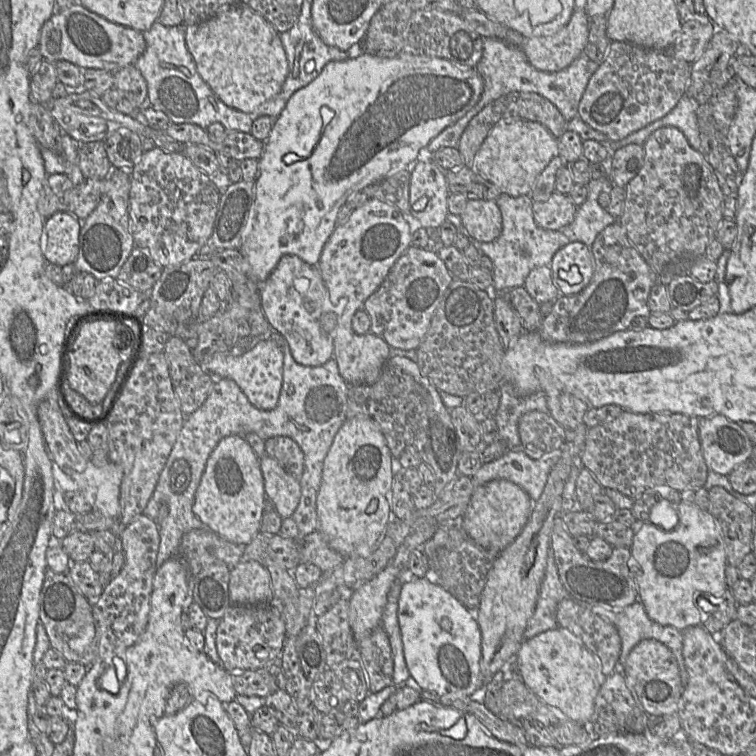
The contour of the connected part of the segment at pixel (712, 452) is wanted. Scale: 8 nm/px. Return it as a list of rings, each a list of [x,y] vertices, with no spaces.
[[[724,415],[699,418],[698,432],[702,454],[708,470],[728,476],[737,465],[751,457],[754,444],[738,423],[729,420]]]

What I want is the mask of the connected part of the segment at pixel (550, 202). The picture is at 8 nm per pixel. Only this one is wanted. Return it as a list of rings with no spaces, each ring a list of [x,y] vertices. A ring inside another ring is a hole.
[[[555,191],[546,201],[533,201],[532,211],[538,226],[544,229],[558,230],[574,220],[577,206],[568,195]]]

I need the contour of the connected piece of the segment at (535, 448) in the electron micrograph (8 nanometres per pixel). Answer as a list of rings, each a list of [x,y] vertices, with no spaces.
[[[529,411],[518,421],[520,448],[530,458],[539,459],[557,450],[566,438],[566,430],[549,412]]]

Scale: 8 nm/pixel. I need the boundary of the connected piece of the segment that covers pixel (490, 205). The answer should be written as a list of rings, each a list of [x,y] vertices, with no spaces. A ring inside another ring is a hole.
[[[468,200],[460,215],[471,239],[492,242],[502,231],[502,215],[495,200]]]

